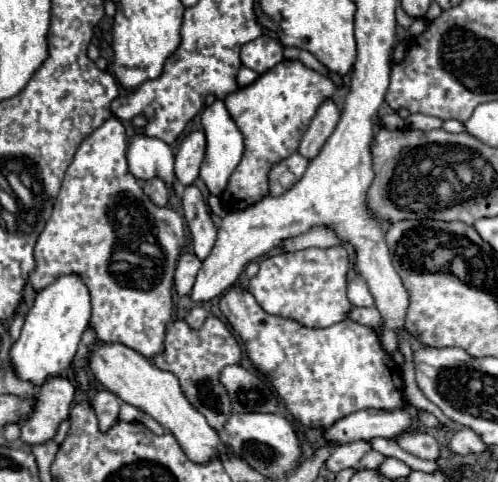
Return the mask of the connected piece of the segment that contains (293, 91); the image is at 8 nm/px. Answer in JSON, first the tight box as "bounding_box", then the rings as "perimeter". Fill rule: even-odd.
{"bounding_box":[220,60,336,212],"perimeter":[[[282,60],[250,86],[238,88],[230,94],[224,102],[228,112],[232,114],[234,122],[238,124],[240,132],[244,134],[246,150],[232,172],[224,192],[220,194],[222,206],[228,212],[244,210],[258,200],[266,198],[268,192],[268,172],[274,164],[288,158],[292,152],[298,150],[300,138],[306,132],[310,120],[314,118],[322,100],[334,94],[336,86],[330,78],[322,76],[320,72],[304,66],[298,60]]]}

